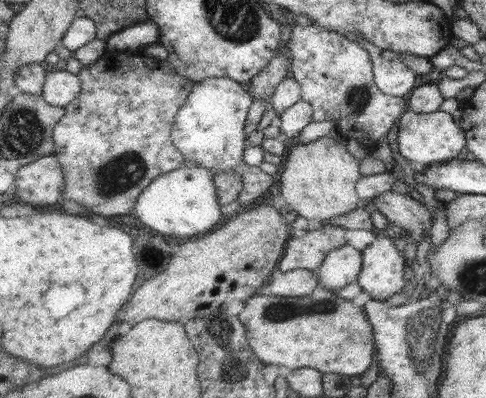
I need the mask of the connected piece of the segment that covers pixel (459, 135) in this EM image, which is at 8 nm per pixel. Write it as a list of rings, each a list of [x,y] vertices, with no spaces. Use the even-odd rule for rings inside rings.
[[[407,110],[398,124],[397,142],[399,153],[413,166],[426,168],[429,165],[453,161],[467,145],[466,131],[460,122],[453,119],[451,113],[436,111],[433,113],[419,113]]]

